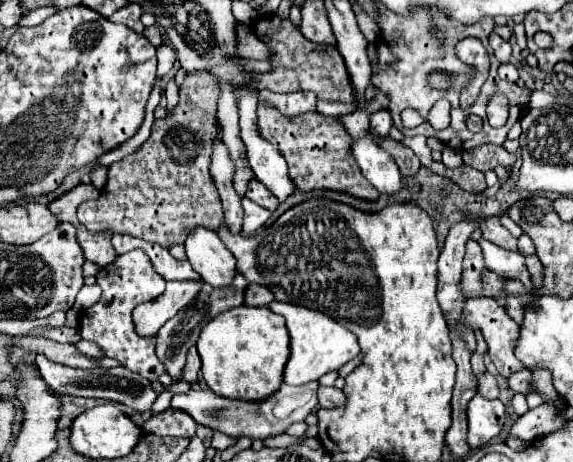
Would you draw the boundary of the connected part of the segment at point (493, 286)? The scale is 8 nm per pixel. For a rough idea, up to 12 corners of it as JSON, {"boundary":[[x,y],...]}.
{"boundary":[[483,268],[483,296],[507,308],[507,276]]}

